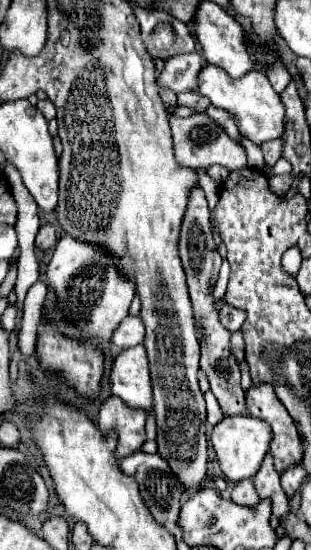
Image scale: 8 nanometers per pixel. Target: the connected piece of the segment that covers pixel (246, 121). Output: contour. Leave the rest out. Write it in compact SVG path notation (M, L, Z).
M206 64L200 72L198 92L202 96L208 96L212 106L228 110L234 122L238 124L238 132L244 138L254 140L256 144L264 144L268 140L280 138L284 132L284 104L262 70L252 70L246 76L234 80L228 78L228 74L222 68Z

